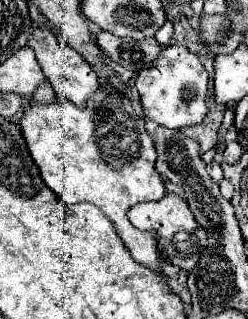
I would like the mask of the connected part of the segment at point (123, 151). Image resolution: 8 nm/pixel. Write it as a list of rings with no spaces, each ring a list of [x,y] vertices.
[[[100,80],[98,92],[86,100],[84,108],[76,108],[76,104],[60,94],[52,104],[32,100],[18,124],[46,186],[56,190],[68,204],[90,202],[98,206],[112,220],[134,260],[162,274],[156,236],[132,228],[126,216],[134,204],[160,200],[166,194],[164,182],[154,168],[156,148],[146,132],[146,120],[140,108],[134,108],[126,100],[126,94],[112,86],[110,80]]]

